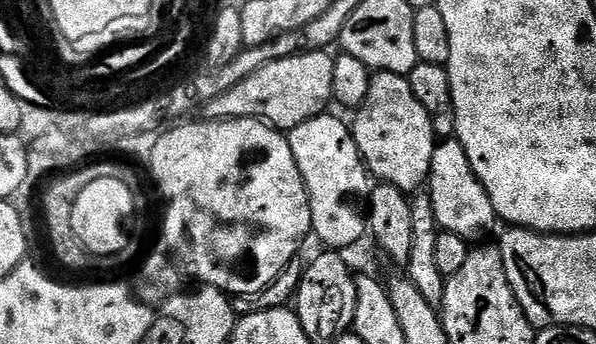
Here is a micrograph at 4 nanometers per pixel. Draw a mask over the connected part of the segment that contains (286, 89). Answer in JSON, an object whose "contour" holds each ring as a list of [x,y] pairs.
{"contour":[[[303,51],[280,61],[272,61],[252,77],[244,77],[240,85],[232,85],[220,97],[204,104],[205,118],[212,119],[261,119],[278,131],[288,133],[306,119],[323,114],[331,106],[332,65],[334,59],[326,51]]]}

